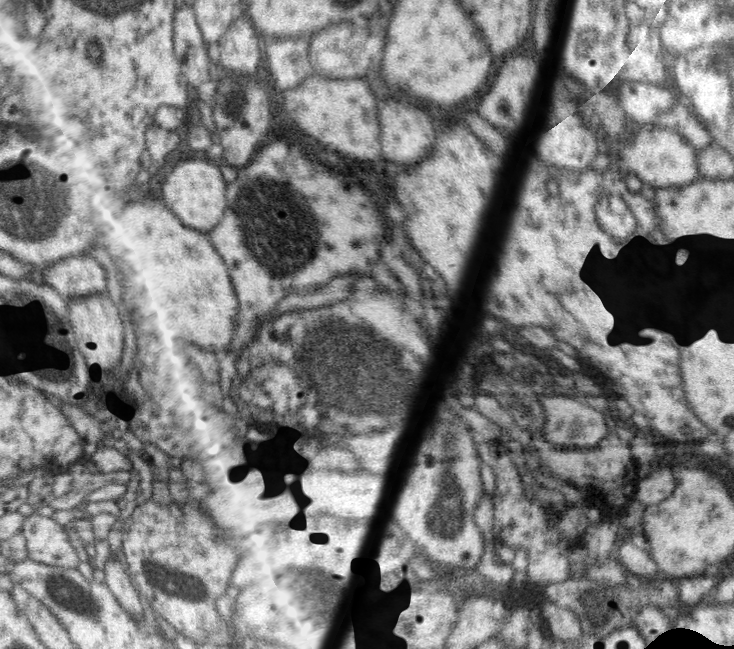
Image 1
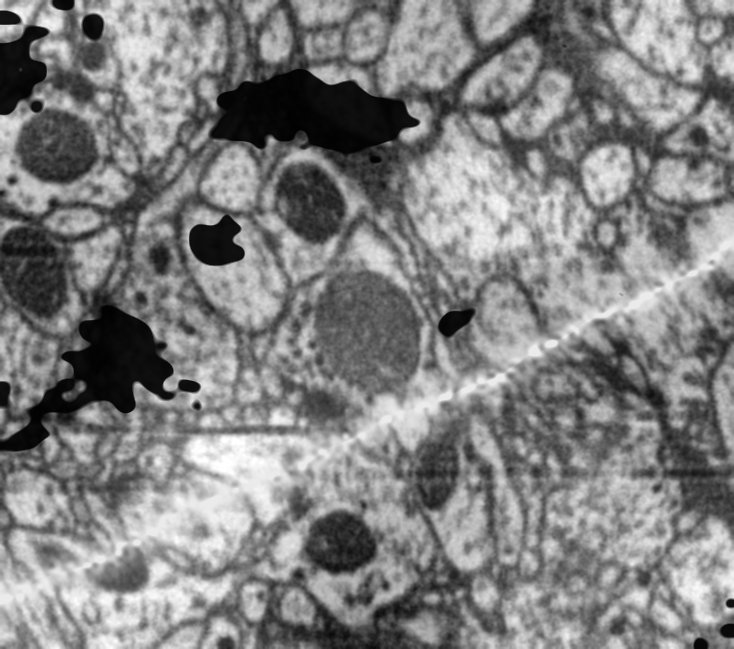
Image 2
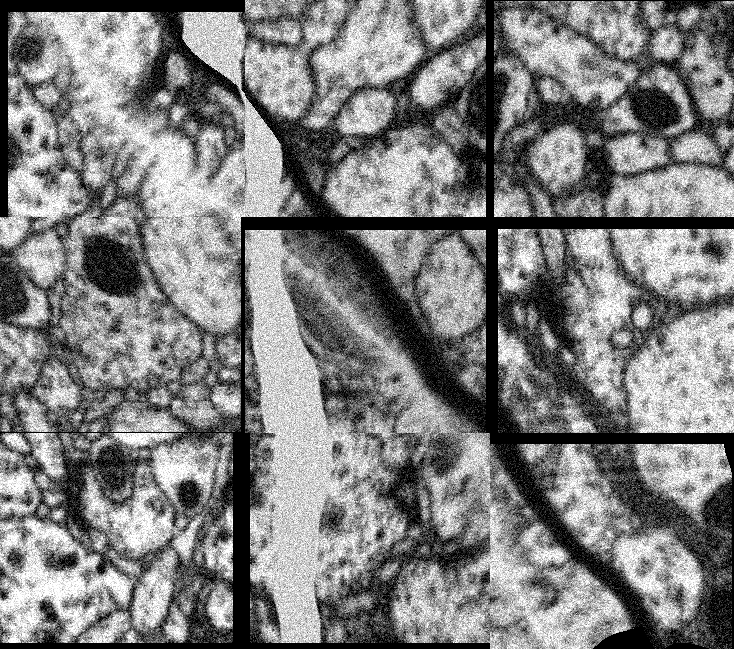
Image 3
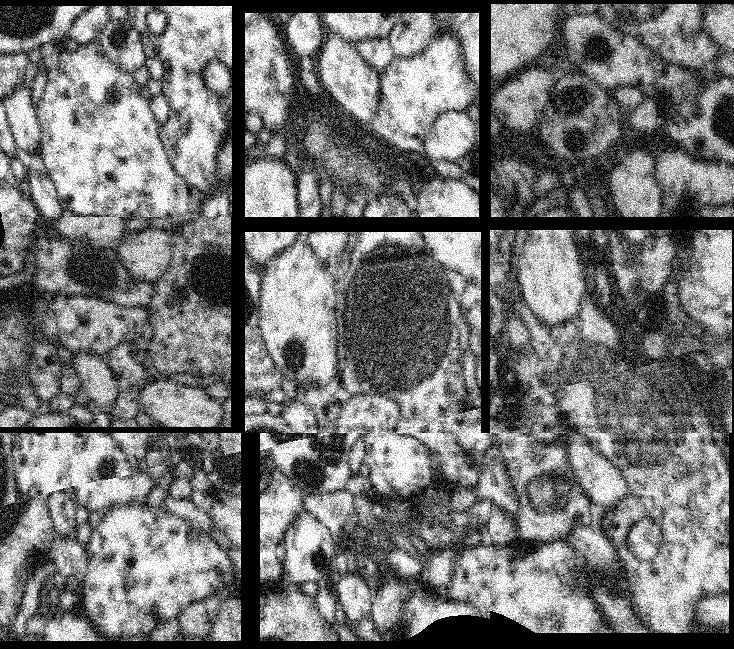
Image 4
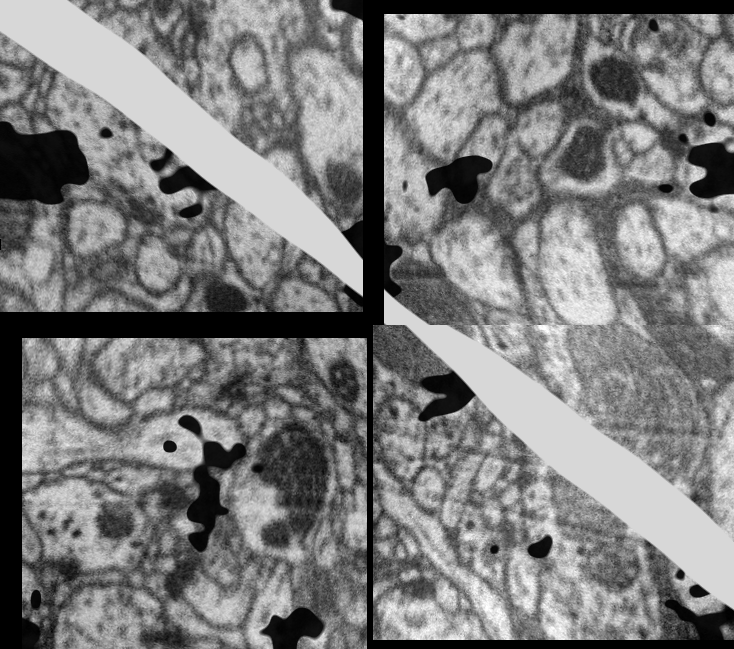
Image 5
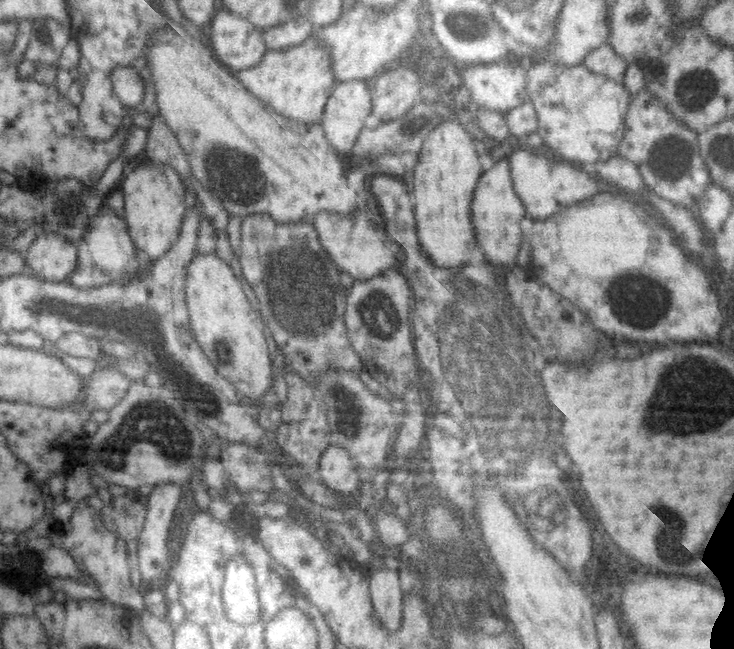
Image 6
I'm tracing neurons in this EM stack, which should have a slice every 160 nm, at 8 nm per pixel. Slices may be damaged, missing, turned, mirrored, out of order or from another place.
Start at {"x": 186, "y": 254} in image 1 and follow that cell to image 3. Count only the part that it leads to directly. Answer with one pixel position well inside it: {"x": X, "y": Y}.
{"x": 198, "y": 271}

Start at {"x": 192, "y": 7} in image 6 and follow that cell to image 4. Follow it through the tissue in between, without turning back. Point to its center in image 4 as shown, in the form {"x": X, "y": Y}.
{"x": 305, "y": 30}

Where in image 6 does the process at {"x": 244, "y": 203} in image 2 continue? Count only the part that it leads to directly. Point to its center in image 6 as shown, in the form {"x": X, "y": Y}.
{"x": 155, "y": 205}

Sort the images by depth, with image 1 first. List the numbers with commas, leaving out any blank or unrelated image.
1, 2, 3, 4, 5, 6

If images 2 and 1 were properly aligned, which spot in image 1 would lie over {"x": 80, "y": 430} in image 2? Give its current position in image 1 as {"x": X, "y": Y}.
{"x": 100, "y": 489}

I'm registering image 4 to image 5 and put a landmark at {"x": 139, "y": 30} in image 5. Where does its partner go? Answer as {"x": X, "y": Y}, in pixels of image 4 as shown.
{"x": 94, "y": 83}

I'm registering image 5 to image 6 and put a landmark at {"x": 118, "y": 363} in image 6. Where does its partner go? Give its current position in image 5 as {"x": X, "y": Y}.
{"x": 248, "y": 406}

